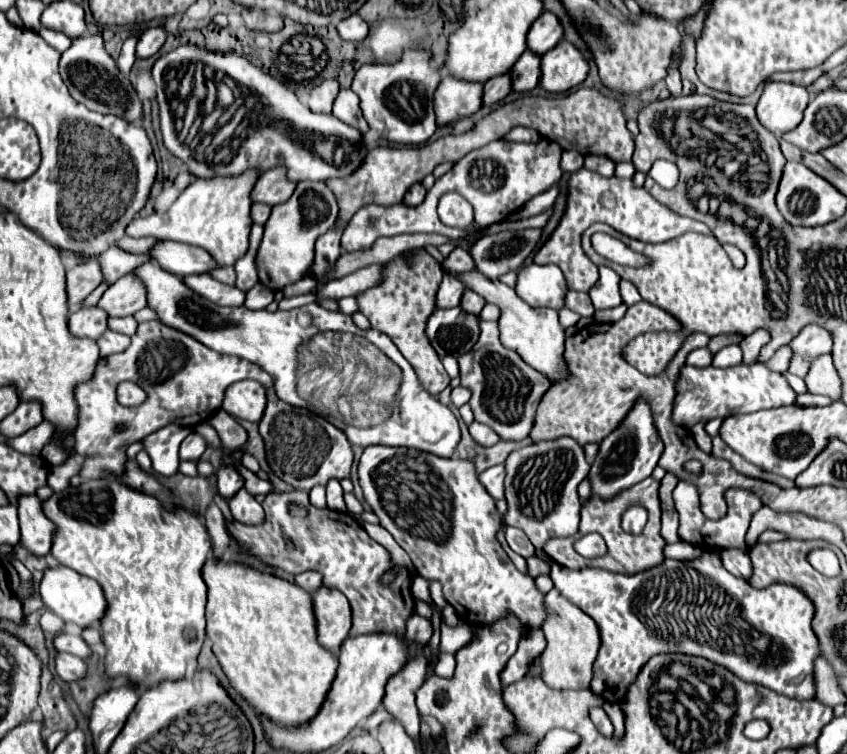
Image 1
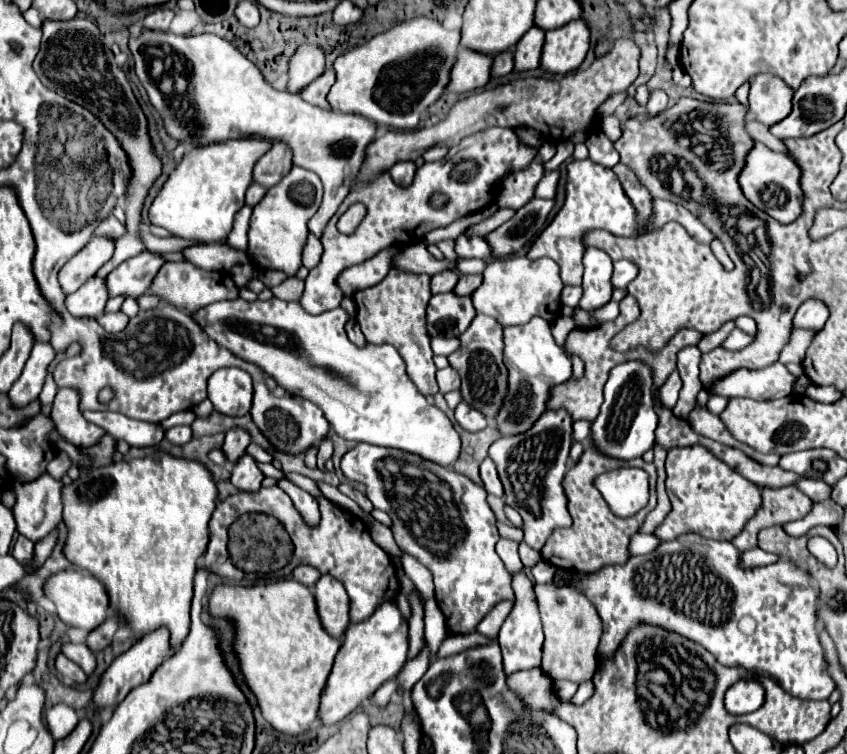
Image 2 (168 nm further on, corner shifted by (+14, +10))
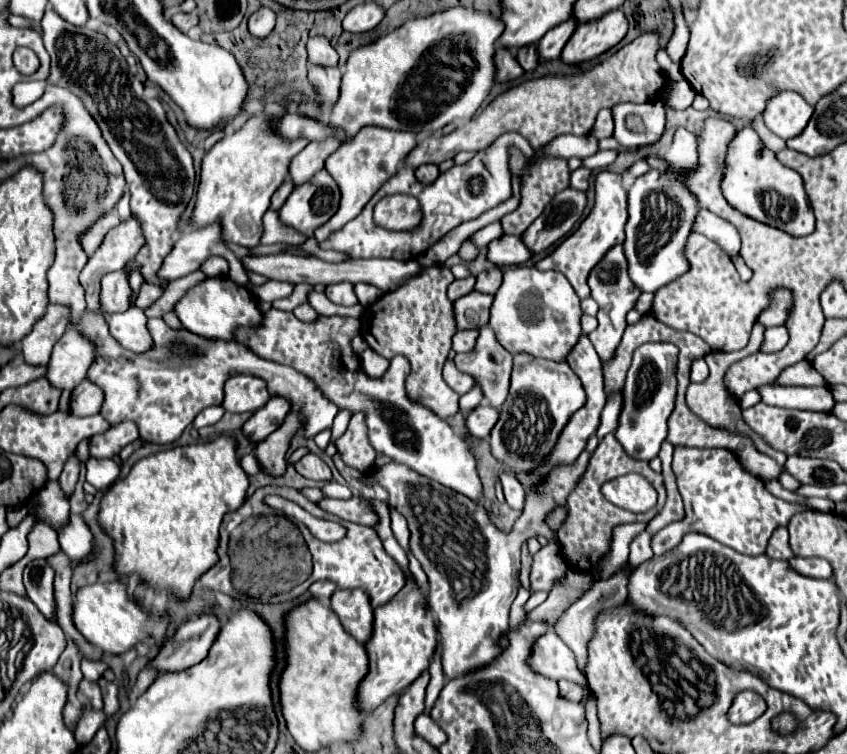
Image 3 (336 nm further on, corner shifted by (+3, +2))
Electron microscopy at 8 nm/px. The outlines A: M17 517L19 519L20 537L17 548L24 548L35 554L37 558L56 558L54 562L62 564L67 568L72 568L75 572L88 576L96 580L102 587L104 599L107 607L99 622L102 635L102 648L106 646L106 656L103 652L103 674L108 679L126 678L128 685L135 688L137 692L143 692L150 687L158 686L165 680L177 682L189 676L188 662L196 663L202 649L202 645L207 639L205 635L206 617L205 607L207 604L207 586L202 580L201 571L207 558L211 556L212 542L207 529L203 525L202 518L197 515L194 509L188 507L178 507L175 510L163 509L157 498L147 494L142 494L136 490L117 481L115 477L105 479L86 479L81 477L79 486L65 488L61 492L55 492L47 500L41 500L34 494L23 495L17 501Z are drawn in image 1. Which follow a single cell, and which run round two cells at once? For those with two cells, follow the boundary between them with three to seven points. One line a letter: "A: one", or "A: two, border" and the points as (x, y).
A: two, border (43, 500), (40, 503), (40, 509), (55, 528), (50, 543), (50, 555)

